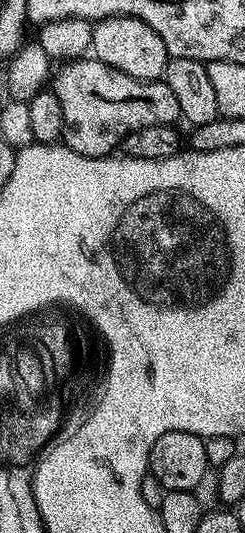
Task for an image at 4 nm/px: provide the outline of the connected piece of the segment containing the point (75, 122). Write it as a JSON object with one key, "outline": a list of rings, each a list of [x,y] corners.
{"outline":[[[83,58],[80,60],[71,60],[63,63],[62,68],[53,73],[52,76],[52,91],[59,96],[60,106],[63,110],[63,122],[65,124],[64,142],[72,150],[76,150],[85,156],[108,156],[111,155],[121,145],[122,139],[128,134],[132,134],[136,130],[140,130],[144,126],[156,126],[157,124],[172,124],[179,123],[182,111],[180,105],[176,102],[176,94],[172,94],[172,90],[162,80],[137,80],[128,74],[124,74],[120,70],[116,70],[112,66],[108,66],[104,62],[95,60],[93,58]]]}

